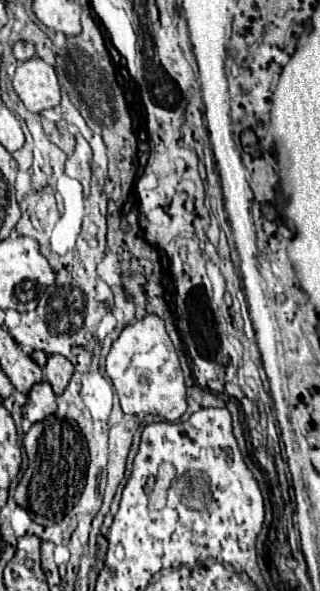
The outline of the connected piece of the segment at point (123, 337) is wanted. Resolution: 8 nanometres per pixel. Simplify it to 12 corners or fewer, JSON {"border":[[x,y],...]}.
{"border":[[155,314],[107,354],[125,414],[187,410],[179,358]]}

